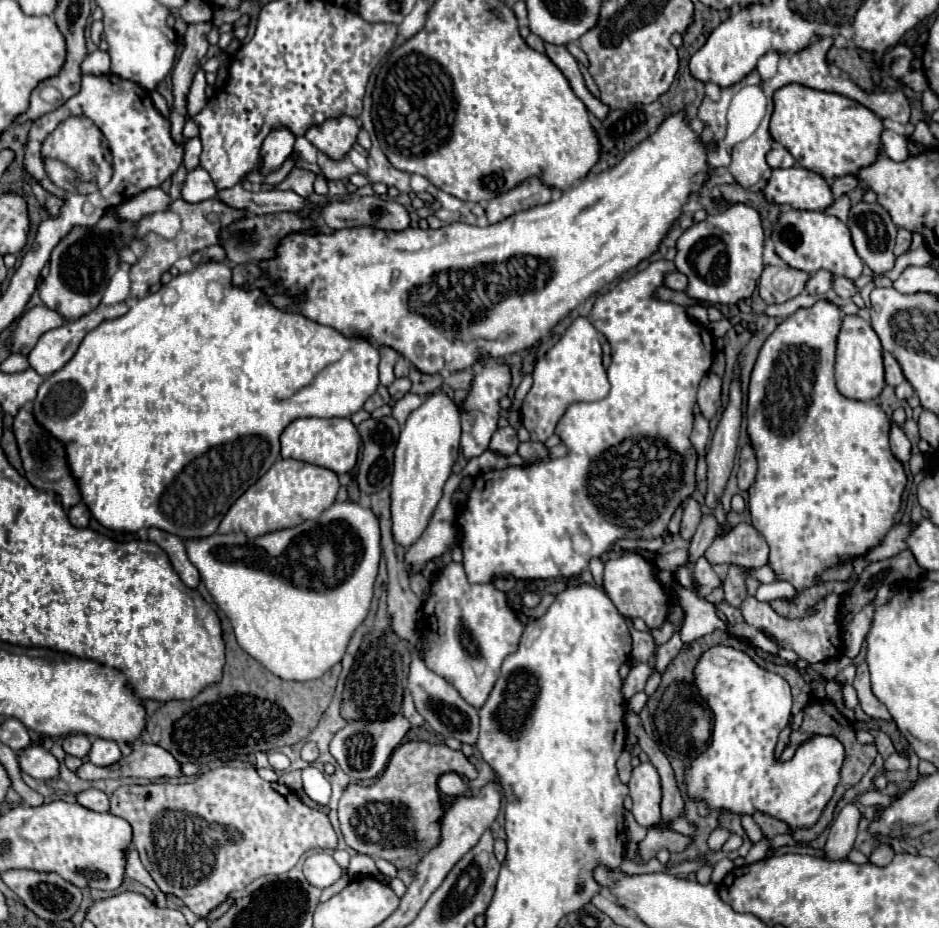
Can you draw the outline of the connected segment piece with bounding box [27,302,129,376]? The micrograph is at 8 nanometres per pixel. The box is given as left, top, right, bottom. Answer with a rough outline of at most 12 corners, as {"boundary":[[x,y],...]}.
{"boundary":[[125,302],[45,332],[27,356],[41,376],[73,358],[87,332],[123,316]]}

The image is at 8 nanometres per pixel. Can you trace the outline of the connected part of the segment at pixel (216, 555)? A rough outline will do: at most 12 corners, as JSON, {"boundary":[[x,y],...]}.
{"boundary":[[357,502],[257,538],[187,538],[239,646],[317,680],[369,614]]}

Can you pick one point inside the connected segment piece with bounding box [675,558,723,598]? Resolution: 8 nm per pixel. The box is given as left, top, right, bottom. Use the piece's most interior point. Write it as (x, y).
(702, 580)

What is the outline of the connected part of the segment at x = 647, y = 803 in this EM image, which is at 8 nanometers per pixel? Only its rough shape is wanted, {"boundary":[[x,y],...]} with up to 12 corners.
{"boundary":[[651,762],[633,768],[633,816],[649,828],[659,820],[661,784]]}

